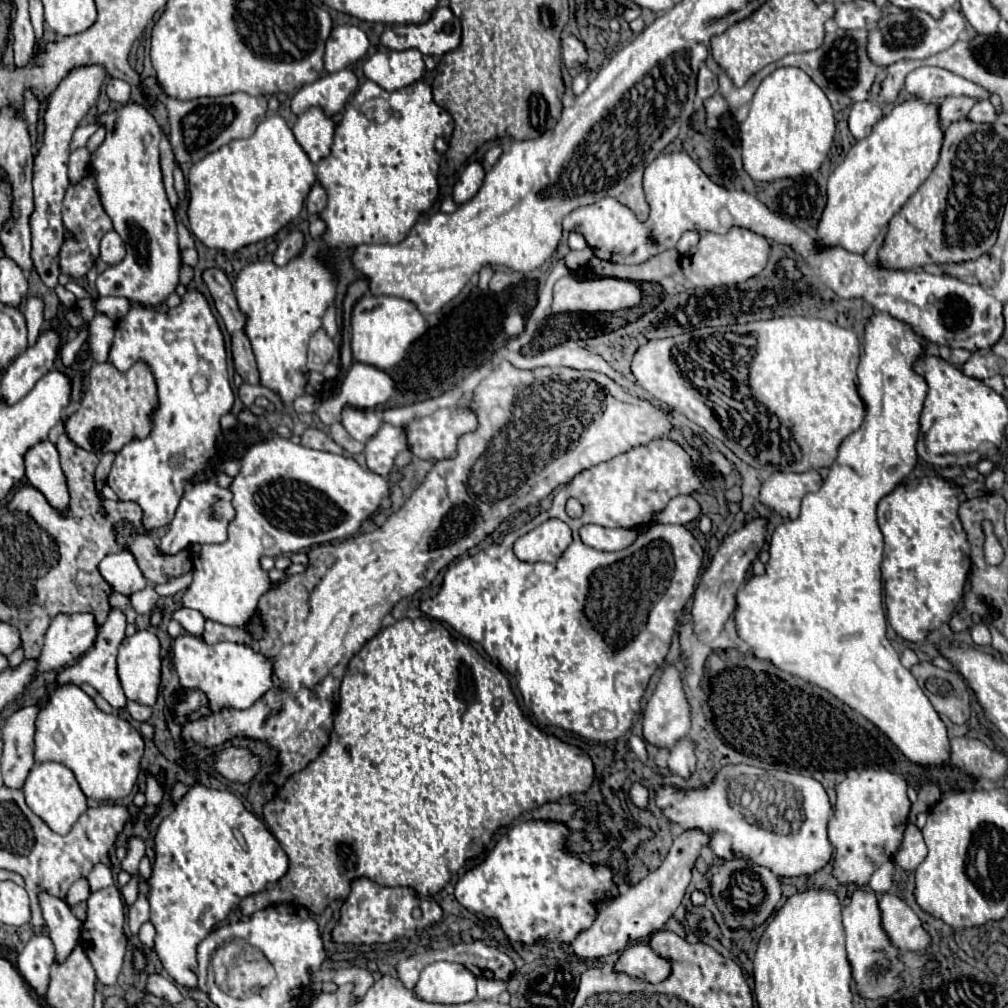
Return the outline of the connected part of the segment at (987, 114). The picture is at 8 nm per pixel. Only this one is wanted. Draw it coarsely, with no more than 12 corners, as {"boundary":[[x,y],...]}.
{"boundary":[[990,100],[976,102],[970,122],[994,122],[998,116]]}

